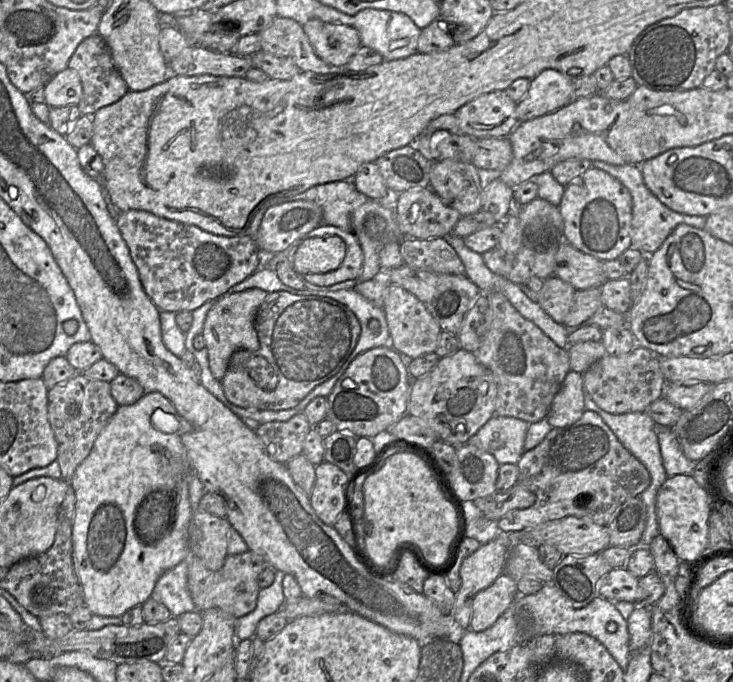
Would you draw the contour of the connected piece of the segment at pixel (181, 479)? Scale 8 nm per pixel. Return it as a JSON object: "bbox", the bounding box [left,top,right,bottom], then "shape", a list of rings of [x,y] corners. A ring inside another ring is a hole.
{"bbox":[69,392,194,617],"shape":[[[158,392],[145,393],[136,403],[119,406],[115,414],[98,435],[87,458],[77,467],[69,485],[75,491],[75,513],[72,527],[73,563],[83,589],[85,605],[91,613],[103,617],[122,617],[128,610],[142,606],[151,598],[154,587],[162,574],[174,568],[190,557],[188,528],[192,518],[189,500],[189,482],[194,473],[186,449],[181,442],[181,435],[191,430],[172,403]]]}

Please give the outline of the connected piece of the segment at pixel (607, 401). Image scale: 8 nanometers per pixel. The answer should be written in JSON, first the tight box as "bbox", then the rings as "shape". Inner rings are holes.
{"bbox":[582,345,666,413],"shape":[[[638,345],[626,355],[606,354],[582,374],[584,389],[592,400],[608,413],[645,412],[653,402],[663,397],[666,388],[659,358],[654,352]]]}

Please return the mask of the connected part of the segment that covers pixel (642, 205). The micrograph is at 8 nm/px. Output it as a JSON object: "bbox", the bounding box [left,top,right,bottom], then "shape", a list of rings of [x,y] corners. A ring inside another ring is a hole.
{"bbox":[591,161,706,256],"shape":[[[592,161],[591,166],[600,169],[622,183],[632,197],[632,221],[631,221],[631,247],[650,256],[660,248],[670,233],[680,224],[687,224],[697,229],[704,229],[706,217],[679,213],[665,206],[647,188],[644,183],[640,166],[638,165],[613,165],[603,161]]]}

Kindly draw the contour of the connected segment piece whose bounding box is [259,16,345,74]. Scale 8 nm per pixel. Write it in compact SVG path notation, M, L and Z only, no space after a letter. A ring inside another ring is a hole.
M277 16L259 35L261 51L290 58L301 71L328 74L345 69L322 60L315 53L303 26L291 18Z

